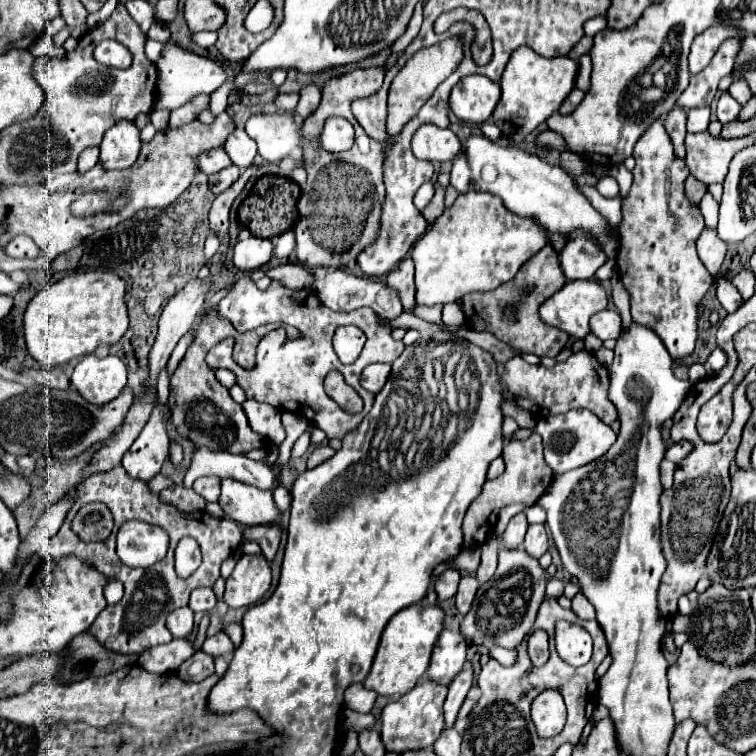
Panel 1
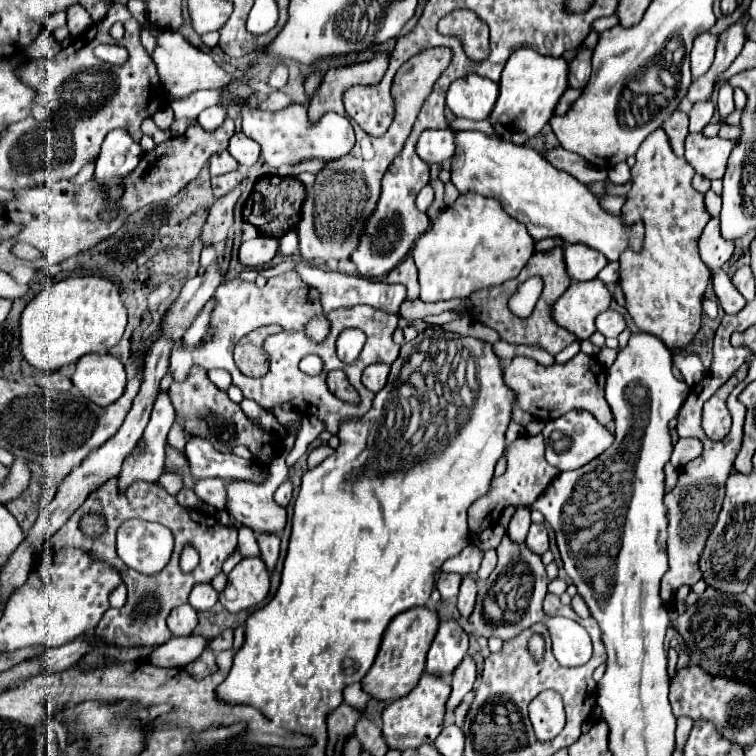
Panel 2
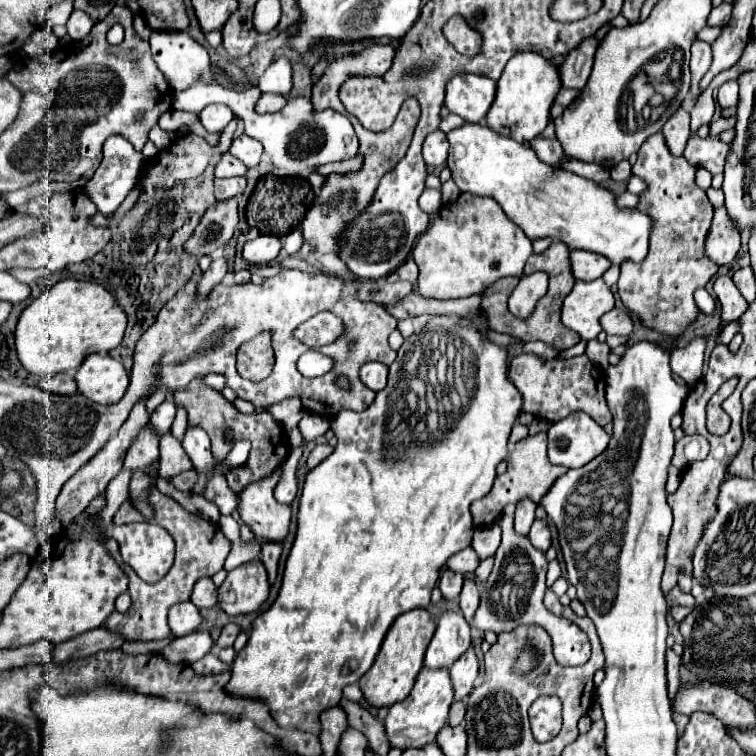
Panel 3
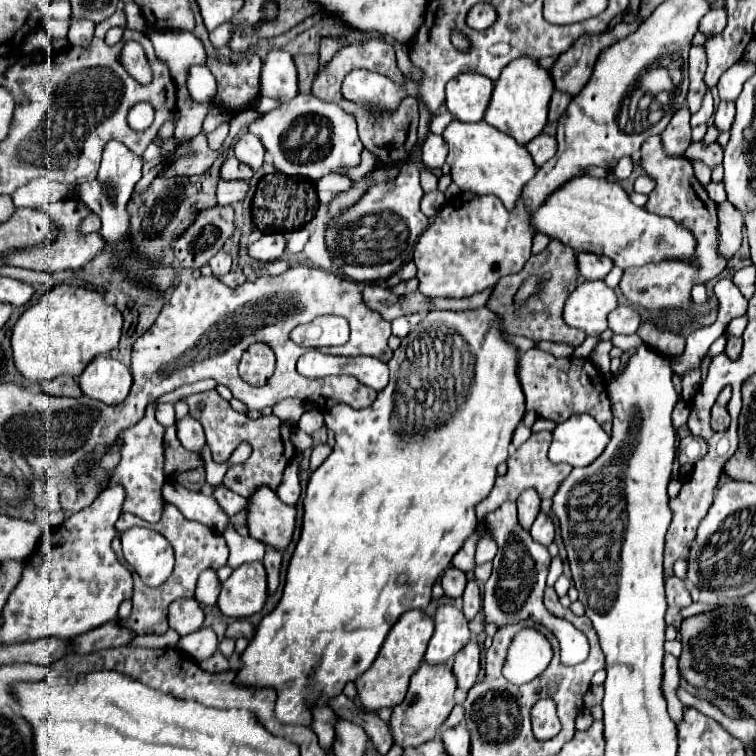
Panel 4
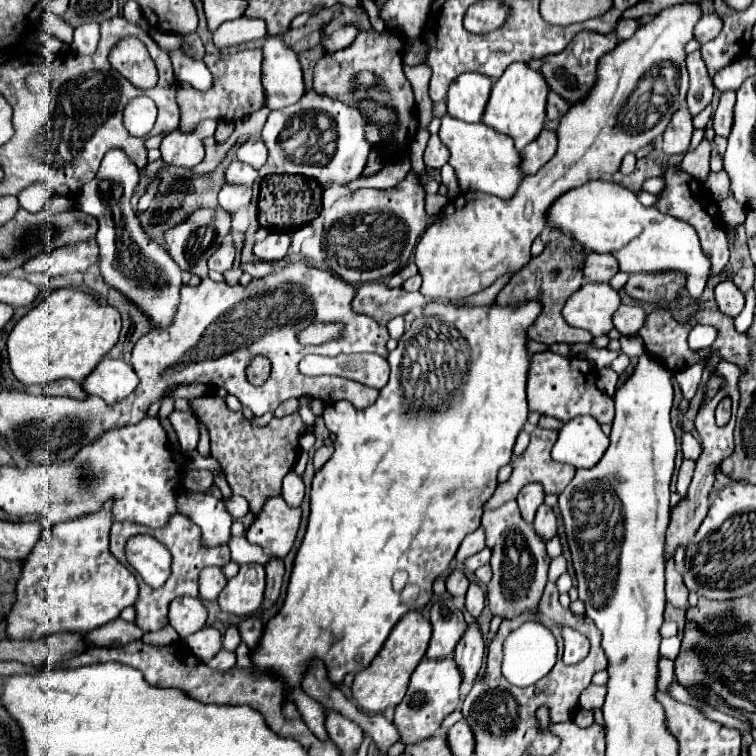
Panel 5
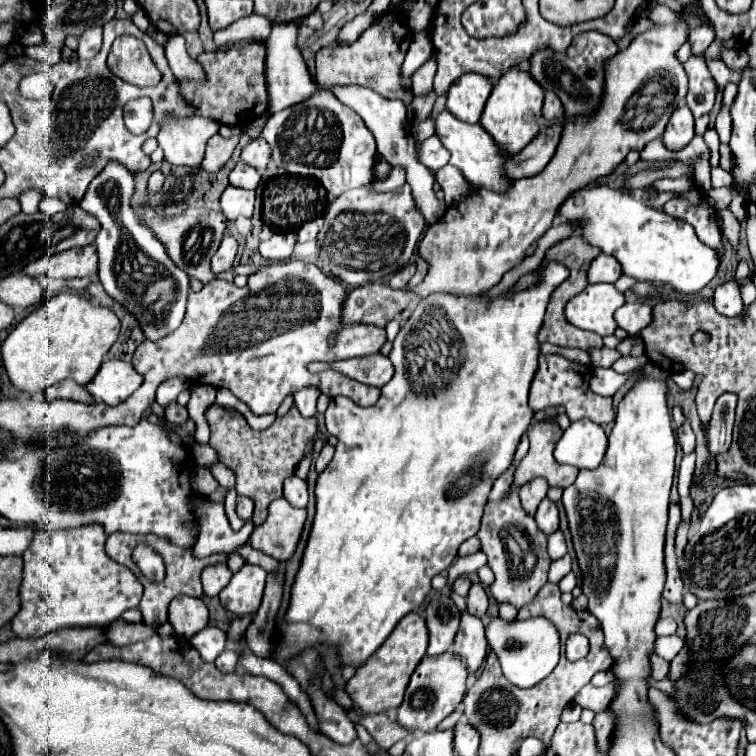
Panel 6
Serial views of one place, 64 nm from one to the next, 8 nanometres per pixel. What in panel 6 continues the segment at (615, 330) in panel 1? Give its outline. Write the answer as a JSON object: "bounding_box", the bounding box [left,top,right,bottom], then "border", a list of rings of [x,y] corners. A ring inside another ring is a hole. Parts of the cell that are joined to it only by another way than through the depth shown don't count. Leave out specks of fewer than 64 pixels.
{"bounding_box":[614,302,652,336],"border":[[[646,302],[624,304],[614,314],[620,328],[624,328],[630,336],[638,336],[652,322],[652,306]]]}

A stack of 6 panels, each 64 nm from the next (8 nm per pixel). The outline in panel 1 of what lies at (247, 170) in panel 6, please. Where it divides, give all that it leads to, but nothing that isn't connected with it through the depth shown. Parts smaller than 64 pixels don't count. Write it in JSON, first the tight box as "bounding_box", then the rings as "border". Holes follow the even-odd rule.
{"bounding_box":[198,148,232,174],"border":[[[224,148],[208,150],[208,154],[200,154],[200,158],[198,158],[198,170],[204,174],[216,174],[216,172],[228,168],[230,164],[232,164],[232,160]]]}

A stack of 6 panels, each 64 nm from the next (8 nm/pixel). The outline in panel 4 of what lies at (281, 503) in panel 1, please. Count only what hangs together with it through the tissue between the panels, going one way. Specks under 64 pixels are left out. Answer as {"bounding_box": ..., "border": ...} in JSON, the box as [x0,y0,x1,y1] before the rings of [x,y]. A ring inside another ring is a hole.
{"bounding_box":[276,412,324,506],"border":[[[304,412],[302,418],[298,420],[298,428],[302,428],[306,434],[314,434],[320,426],[324,426],[324,418],[322,414],[316,412]],[[292,460],[288,464],[288,470],[283,474],[282,484],[278,486],[276,494],[285,504],[294,506],[300,498],[300,492],[302,492],[302,488],[300,488],[300,480],[298,480],[298,466],[296,466],[296,460]]]}

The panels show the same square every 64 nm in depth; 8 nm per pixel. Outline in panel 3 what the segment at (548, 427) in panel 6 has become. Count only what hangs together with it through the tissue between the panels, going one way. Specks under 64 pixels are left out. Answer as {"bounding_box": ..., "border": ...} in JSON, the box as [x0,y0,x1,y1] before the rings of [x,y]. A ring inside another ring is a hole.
{"bounding_box":[472,432,568,526],"border":[[[540,432],[536,436],[528,436],[524,440],[520,440],[514,448],[514,452],[510,454],[508,458],[508,470],[502,474],[502,476],[496,476],[494,480],[494,486],[490,490],[488,496],[484,496],[482,500],[474,502],[472,504],[472,518],[476,520],[476,526],[478,524],[492,524],[496,520],[496,514],[500,514],[500,508],[504,508],[506,504],[516,504],[520,502],[520,498],[524,496],[530,496],[534,502],[540,502],[548,490],[552,488],[552,484],[568,472],[566,466],[554,466],[550,464],[548,456],[546,456],[546,432]]]}

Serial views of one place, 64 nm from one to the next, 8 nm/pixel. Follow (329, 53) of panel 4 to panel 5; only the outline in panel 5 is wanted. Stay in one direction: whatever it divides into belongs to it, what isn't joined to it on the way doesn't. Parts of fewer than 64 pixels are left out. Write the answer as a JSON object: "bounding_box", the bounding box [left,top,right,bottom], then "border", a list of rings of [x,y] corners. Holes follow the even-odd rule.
{"bounding_box":[322,24,360,52],"border":[[[348,24],[348,26],[338,28],[332,36],[322,36],[322,42],[326,46],[326,52],[336,52],[336,50],[348,48],[358,34],[360,34],[360,30],[352,24]]]}

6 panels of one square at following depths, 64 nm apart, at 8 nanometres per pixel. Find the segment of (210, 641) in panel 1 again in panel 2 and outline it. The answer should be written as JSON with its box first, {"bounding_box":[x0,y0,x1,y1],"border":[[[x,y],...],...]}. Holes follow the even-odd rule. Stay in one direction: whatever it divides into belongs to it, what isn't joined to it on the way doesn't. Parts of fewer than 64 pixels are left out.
{"bounding_box":[208,628,234,652],"border":[[[226,628],[220,636],[216,636],[208,648],[212,648],[214,652],[222,652],[222,650],[230,650],[232,648],[232,638],[234,638],[234,630],[232,628]]]}

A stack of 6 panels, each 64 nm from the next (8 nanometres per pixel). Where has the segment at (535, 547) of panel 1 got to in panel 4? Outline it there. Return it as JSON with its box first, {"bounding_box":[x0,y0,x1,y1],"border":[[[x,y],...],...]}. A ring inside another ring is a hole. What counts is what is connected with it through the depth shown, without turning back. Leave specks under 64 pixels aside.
{"bounding_box":[530,512,554,546],"border":[[[540,512],[538,518],[534,520],[530,532],[532,532],[532,538],[536,538],[536,542],[548,546],[554,540],[554,524],[552,524],[552,518],[548,514]]]}

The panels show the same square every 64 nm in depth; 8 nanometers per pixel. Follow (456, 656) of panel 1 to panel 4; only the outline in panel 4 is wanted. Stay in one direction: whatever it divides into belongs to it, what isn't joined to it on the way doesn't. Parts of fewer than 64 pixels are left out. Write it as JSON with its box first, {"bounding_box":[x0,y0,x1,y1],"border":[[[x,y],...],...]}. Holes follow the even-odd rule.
{"bounding_box":[424,602,470,664],"border":[[[446,602],[436,608],[434,626],[436,626],[434,636],[428,642],[428,650],[424,658],[430,664],[450,662],[454,654],[464,648],[464,642],[468,642],[468,636],[470,636],[468,620],[464,618],[462,610]]]}

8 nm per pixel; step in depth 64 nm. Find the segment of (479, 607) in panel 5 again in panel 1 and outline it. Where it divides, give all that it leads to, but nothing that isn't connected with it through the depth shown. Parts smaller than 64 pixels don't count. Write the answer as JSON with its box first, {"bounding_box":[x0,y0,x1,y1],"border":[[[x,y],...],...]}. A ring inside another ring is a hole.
{"bounding_box":[456,574,478,614],"border":[[[470,574],[462,576],[460,580],[460,586],[458,586],[458,592],[456,592],[456,608],[460,614],[468,614],[470,606],[472,606],[472,600],[476,596],[476,590],[478,590],[478,580]]]}

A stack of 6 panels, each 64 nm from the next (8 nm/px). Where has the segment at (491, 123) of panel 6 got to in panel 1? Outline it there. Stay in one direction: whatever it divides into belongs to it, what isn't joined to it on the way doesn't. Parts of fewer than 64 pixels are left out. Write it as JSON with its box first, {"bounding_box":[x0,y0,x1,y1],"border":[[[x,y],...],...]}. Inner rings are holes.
{"bounding_box":[492,46,576,144],"border":[[[520,46],[508,60],[506,70],[500,80],[502,98],[492,114],[494,124],[500,128],[502,136],[514,144],[522,142],[540,124],[544,124],[564,102],[564,98],[574,88],[576,80],[576,60],[568,56],[544,58],[528,46]]]}

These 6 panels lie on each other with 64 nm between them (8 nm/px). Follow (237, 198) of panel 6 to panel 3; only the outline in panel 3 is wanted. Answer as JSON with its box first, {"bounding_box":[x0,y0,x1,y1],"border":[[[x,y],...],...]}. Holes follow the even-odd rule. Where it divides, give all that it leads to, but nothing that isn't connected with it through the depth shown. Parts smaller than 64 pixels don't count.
{"bounding_box":[216,178,246,200],"border":[[[216,178],[216,200],[230,200],[244,192],[246,178]]]}

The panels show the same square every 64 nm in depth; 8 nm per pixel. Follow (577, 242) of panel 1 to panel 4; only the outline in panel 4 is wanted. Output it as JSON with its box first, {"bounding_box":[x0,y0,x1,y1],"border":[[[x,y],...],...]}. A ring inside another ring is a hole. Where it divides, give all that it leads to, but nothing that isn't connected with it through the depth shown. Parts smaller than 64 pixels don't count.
{"bounding_box":[578,254,614,280],"border":[[[578,254],[578,266],[582,280],[604,280],[614,268],[614,262],[608,256],[598,254]]]}

